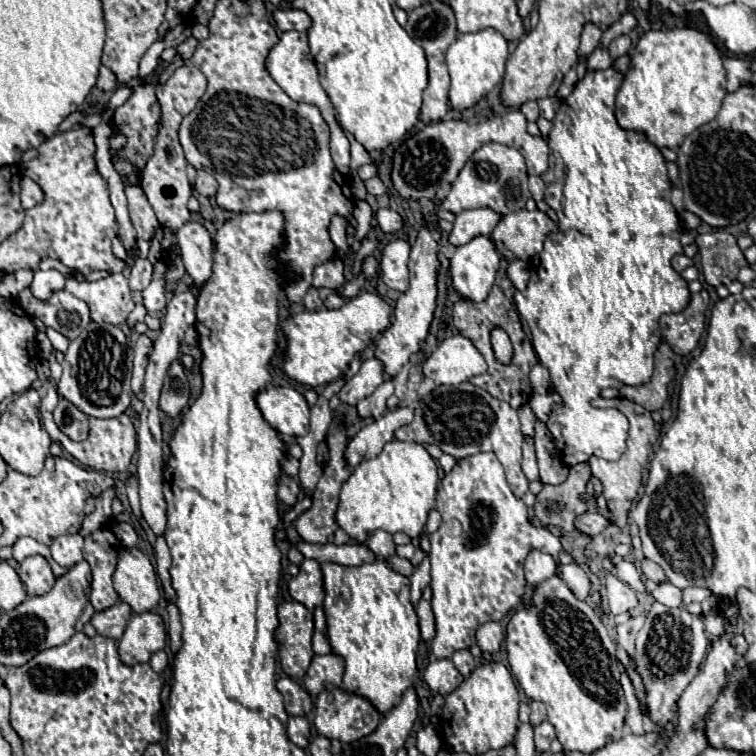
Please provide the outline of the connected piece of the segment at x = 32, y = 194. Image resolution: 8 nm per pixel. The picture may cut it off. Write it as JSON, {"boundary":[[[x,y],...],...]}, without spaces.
{"boundary":[[[21,177],[21,205],[23,205],[23,209],[35,207],[41,201],[43,201],[41,187],[29,177]]]}

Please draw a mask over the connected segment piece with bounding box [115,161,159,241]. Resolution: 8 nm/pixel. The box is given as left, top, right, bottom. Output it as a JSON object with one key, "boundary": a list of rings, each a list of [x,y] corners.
{"boundary":[[[117,161],[115,169],[119,175],[127,175],[129,183],[125,185],[125,193],[129,199],[129,213],[131,213],[131,221],[137,229],[137,237],[149,241],[153,237],[153,233],[159,229],[159,221],[149,205],[149,201],[143,195],[143,189],[137,187],[137,177],[133,167],[129,167],[129,163],[125,161]]]}

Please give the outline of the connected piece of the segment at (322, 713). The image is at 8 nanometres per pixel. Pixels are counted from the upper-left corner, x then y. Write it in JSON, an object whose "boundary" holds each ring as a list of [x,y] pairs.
{"boundary":[[[339,687],[323,691],[315,699],[315,721],[313,721],[313,725],[315,725],[317,733],[327,737],[327,739],[339,739],[343,743],[357,741],[357,739],[373,733],[377,729],[379,721],[381,721],[381,715],[377,713],[377,709],[367,699],[363,699],[359,695],[345,693]]]}

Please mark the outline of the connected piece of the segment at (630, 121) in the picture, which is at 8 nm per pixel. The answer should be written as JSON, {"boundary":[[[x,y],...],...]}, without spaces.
{"boundary":[[[693,27],[651,29],[635,51],[617,93],[615,117],[623,129],[645,133],[657,147],[675,149],[699,125],[715,119],[727,93],[723,59],[713,39]]]}

